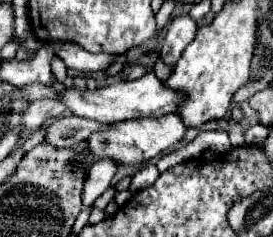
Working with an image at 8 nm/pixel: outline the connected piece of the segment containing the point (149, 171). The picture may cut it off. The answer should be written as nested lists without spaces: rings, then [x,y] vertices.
[[[150,163],[150,165],[146,165],[146,167],[142,167],[134,177],[132,177],[132,185],[130,185],[130,191],[132,193],[136,193],[136,191],[140,191],[140,189],[144,189],[144,187],[152,187],[154,185],[154,181],[158,179],[158,169],[156,169],[156,165],[154,163]]]

